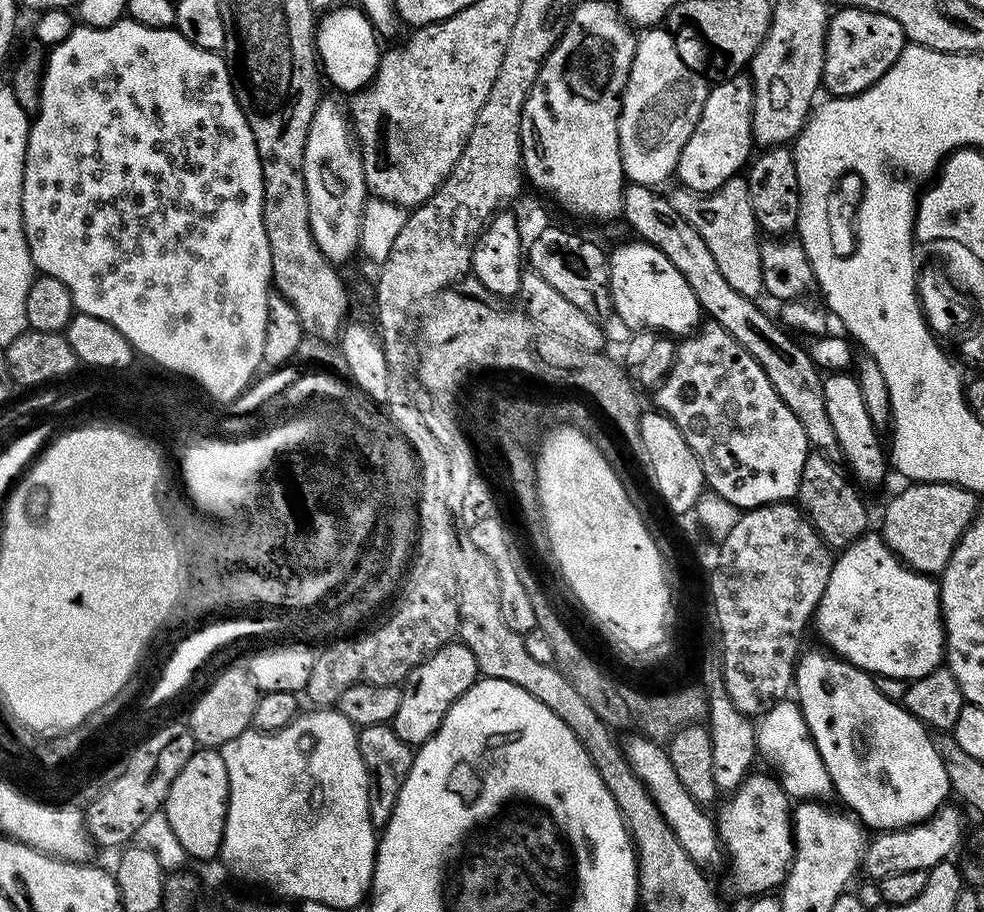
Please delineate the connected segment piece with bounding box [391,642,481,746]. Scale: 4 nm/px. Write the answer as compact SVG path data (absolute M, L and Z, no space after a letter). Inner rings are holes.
M461 642L442 646L430 654L430 658L414 666L400 688L402 706L398 706L398 714L391 722L398 738L413 746L425 744L439 730L450 706L454 706L454 702L458 702L458 698L462 698L462 694L472 688L480 675L473 651Z

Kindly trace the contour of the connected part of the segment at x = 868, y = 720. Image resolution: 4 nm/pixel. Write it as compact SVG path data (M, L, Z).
M805 651L799 657L794 677L794 696L814 738L814 746L818 746L822 762L826 762L832 787L838 796L840 792L840 800L845 804L843 807L861 824L869 829L876 828L874 830L908 828L912 824L924 823L939 808L945 807L947 800L944 799L950 796L946 766L942 766L937 741L928 737L931 736L929 729L915 720L903 703L880 693L869 673L855 668L831 651L823 651Z

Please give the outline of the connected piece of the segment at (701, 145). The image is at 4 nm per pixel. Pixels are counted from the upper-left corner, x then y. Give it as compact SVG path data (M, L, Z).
M737 74L730 80L720 80L709 87L706 106L702 106L702 118L698 118L698 126L694 126L694 134L690 134L690 142L682 146L682 154L678 158L678 166L674 173L675 179L677 181L680 179L679 183L692 192L712 192L715 188L722 187L731 176L737 175L749 163L753 155L752 148L754 149L752 81L747 75Z

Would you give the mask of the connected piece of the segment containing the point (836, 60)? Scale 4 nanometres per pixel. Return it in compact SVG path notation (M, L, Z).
M841 7L840 13L833 15L828 21L828 30L824 33L824 79L823 91L829 97L857 96L866 91L874 82L894 66L894 62L902 54L904 31L894 18L886 18L886 14L878 14L861 8Z

